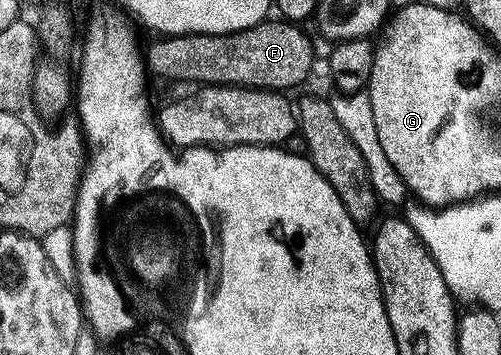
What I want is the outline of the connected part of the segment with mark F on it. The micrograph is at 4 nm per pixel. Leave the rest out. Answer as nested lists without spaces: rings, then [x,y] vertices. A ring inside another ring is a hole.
[[[266,21],[237,35],[161,37],[144,52],[148,70],[161,79],[186,79],[206,87],[248,87],[290,93],[309,79],[315,65],[314,40],[288,21]]]

